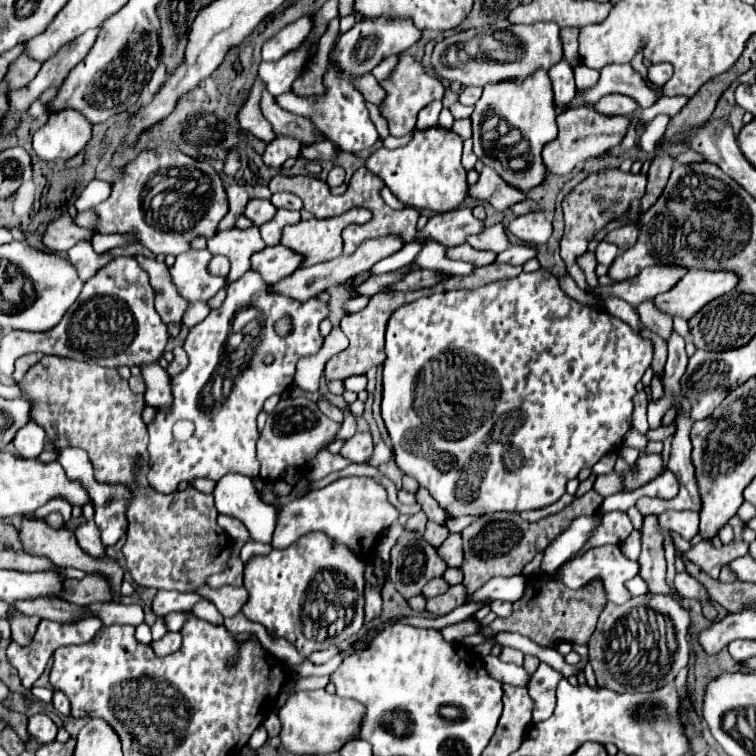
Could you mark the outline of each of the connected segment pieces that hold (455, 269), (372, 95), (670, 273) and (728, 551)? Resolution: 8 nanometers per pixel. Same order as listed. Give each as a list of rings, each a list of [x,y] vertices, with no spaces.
[[[424,246],[414,262],[420,268],[440,270],[440,272],[446,272],[446,274],[460,274],[460,276],[470,276],[476,268],[472,264],[466,264],[466,262],[448,260],[446,258],[446,248],[430,248],[430,246]]]
[[[366,74],[366,76],[360,76],[356,80],[352,80],[352,84],[358,88],[358,92],[364,94],[364,98],[372,104],[380,104],[386,96],[386,92],[382,90],[382,86],[378,84],[378,80],[372,76],[372,74]]]
[[[650,266],[644,268],[638,276],[624,280],[624,282],[616,282],[612,286],[606,288],[596,288],[596,296],[604,298],[604,296],[618,296],[622,300],[626,300],[628,304],[636,306],[642,300],[650,300],[666,290],[670,290],[684,274],[688,272],[688,268],[674,268],[674,266]]]
[[[732,540],[730,544],[724,544],[720,548],[714,548],[710,542],[700,542],[692,546],[692,550],[684,552],[684,556],[688,556],[690,562],[698,564],[712,578],[718,578],[718,572],[724,564],[730,564],[734,558],[746,554],[748,554],[748,544],[738,540]]]

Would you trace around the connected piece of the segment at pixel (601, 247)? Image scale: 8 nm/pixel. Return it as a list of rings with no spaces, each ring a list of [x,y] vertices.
[[[600,242],[598,244],[598,248],[596,248],[596,260],[598,260],[598,264],[604,264],[604,266],[610,266],[612,262],[614,262],[614,258],[618,256],[618,248],[614,246],[614,244],[610,244],[610,242]]]

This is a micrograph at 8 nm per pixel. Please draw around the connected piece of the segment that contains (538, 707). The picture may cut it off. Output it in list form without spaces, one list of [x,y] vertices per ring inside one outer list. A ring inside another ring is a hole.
[[[540,664],[538,670],[532,674],[528,692],[530,698],[534,700],[534,712],[532,712],[532,722],[542,722],[552,716],[554,704],[556,704],[556,686],[562,680],[562,674],[550,668],[548,664]]]

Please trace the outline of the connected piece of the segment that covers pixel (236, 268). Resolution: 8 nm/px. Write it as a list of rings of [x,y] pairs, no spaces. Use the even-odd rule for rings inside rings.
[[[256,226],[246,228],[246,230],[226,230],[226,232],[216,232],[208,240],[208,250],[212,254],[222,254],[230,260],[232,268],[230,274],[226,276],[228,284],[238,280],[242,274],[250,270],[250,256],[254,252],[260,252],[266,244],[260,238],[260,230]]]

